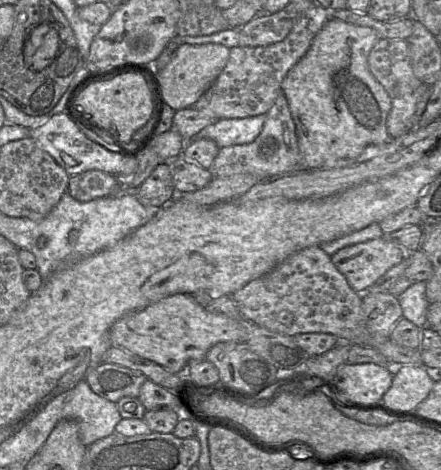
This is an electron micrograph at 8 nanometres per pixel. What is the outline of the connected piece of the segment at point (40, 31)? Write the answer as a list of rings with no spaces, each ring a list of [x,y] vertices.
[[[41,23],[33,27],[24,43],[25,65],[35,71],[46,68],[59,48],[59,34],[53,25]]]

